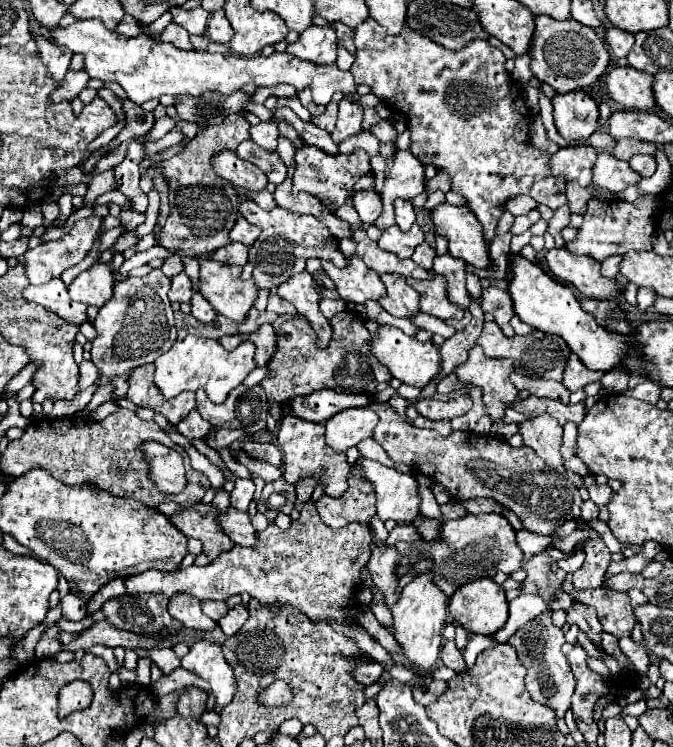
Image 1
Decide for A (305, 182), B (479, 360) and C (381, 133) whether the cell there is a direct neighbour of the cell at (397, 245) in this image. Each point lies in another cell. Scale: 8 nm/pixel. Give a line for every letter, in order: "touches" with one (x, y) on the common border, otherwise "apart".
A: apart
B: apart
C: apart

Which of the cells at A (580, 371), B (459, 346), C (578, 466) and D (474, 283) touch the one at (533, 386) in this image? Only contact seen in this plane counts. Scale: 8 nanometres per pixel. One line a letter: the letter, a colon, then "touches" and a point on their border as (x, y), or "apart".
A: touches (566, 387)
B: apart
C: apart
D: apart

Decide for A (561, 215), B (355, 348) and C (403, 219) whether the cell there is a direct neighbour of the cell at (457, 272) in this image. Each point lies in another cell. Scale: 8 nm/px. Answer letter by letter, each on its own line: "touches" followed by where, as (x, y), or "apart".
A: apart
B: apart
C: apart

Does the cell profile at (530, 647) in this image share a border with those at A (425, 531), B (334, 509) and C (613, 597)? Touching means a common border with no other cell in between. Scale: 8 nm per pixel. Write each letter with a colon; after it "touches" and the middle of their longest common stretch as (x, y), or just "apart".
A: apart
B: apart
C: apart

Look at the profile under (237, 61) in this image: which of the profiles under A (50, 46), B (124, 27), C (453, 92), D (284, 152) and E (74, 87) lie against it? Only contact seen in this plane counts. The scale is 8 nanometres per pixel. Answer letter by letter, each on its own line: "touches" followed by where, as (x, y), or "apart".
A: touches (62, 45)
B: touches (126, 36)
C: touches (353, 78)
D: apart
E: touches (86, 72)

